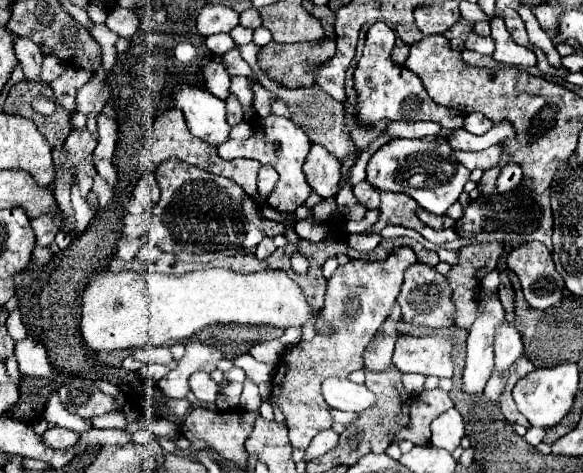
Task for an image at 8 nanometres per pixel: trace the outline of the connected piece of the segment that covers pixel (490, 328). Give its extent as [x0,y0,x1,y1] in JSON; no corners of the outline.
[462,296,504,396]

